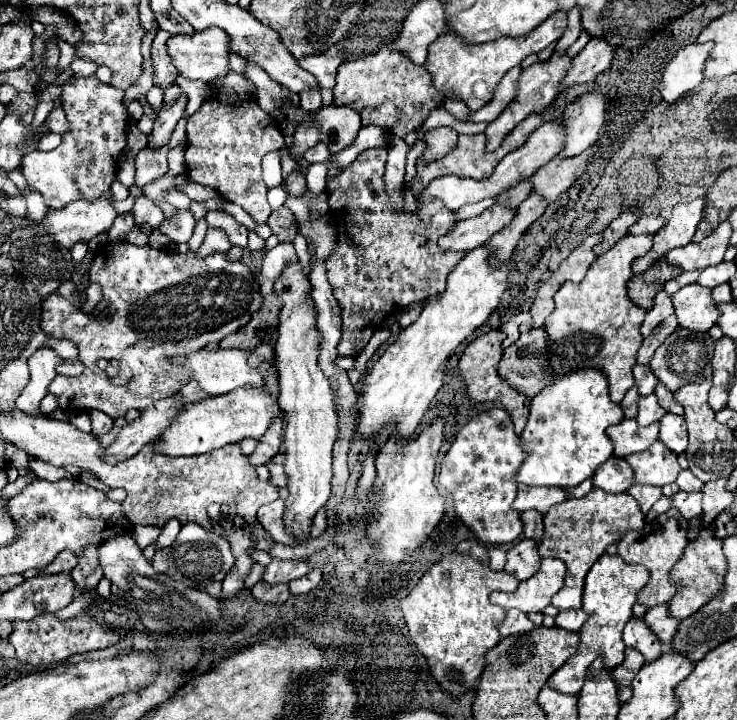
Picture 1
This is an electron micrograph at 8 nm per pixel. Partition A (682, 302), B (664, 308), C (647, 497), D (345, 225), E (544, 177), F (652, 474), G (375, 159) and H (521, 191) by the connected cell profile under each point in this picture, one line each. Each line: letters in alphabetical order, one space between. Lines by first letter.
A
B
C
D G
E
F
H

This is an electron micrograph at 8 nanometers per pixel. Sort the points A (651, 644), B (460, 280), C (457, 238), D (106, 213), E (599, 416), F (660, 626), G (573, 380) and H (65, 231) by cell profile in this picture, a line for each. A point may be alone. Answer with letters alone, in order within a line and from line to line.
A
B
C
D H
E G
F

